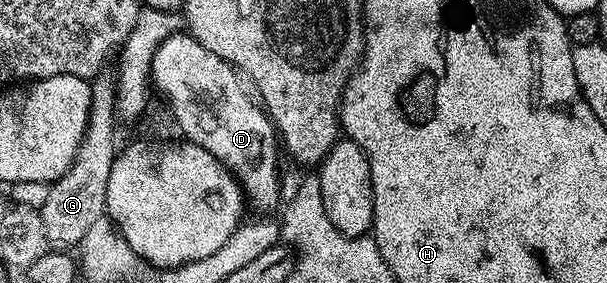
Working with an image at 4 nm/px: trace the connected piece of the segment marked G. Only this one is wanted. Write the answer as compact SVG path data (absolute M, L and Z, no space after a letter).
M107 75L97 77L91 84L90 118L81 147L77 147L75 162L60 181L54 182L43 201L41 212L48 242L55 247L75 247L98 219L106 214L109 174L115 162L115 125L117 102L114 80Z

